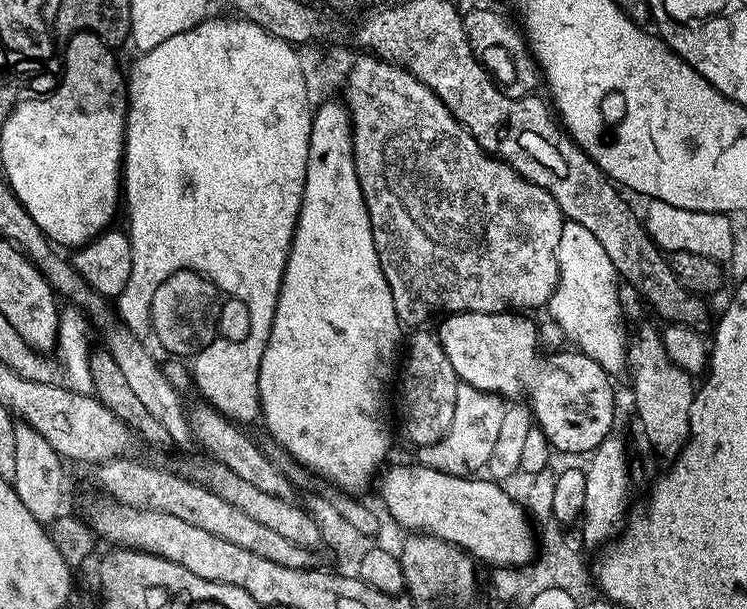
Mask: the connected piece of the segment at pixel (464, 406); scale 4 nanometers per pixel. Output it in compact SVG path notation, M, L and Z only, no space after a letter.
M460 382L456 386L454 398L454 422L450 422L450 430L439 444L431 445L431 467L440 472L453 474L476 474L487 465L494 442L498 438L502 426L502 414L506 407L505 401L493 392L483 392L474 386Z

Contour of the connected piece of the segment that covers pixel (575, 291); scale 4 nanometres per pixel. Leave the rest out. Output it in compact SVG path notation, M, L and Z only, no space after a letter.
M573 220L565 221L558 240L559 281L554 294L548 299L546 312L557 324L565 339L580 352L592 357L609 374L616 378L626 370L627 345L624 330L619 323L622 318L620 302L620 279L610 256L594 234Z

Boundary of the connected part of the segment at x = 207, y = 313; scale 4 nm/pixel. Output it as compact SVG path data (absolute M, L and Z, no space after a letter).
M175 271L159 284L149 308L152 334L159 344L174 358L193 355L199 346L209 343L215 335L215 316L220 302L220 292L212 281L199 272Z

